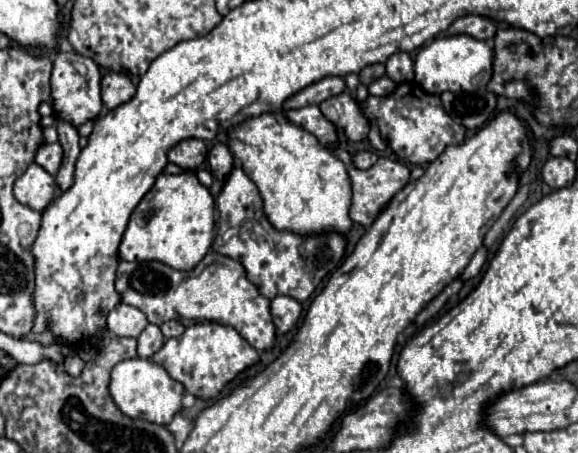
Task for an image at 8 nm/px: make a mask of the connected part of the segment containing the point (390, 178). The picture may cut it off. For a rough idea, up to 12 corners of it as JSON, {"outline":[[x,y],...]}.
{"outline":[[388,157],[366,171],[348,167],[350,219],[370,227],[410,181]]}

